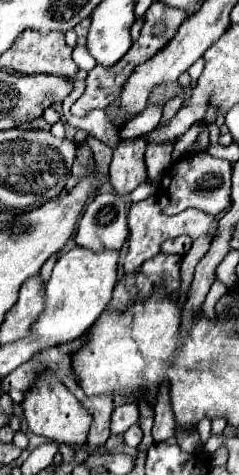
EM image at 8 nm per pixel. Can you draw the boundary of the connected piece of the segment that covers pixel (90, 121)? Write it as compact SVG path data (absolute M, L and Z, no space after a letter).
M75 80L73 83L74 90L72 94L63 100L62 111L66 122L78 130L86 130L90 134L94 134L98 140L108 140L108 146L114 148L120 140L120 136L116 132L112 132L108 128L108 120L106 120L106 114L100 110L100 108L94 108L90 110L86 116L82 118L75 118L70 111L71 106L82 96L82 92L85 92L86 83L85 80Z

